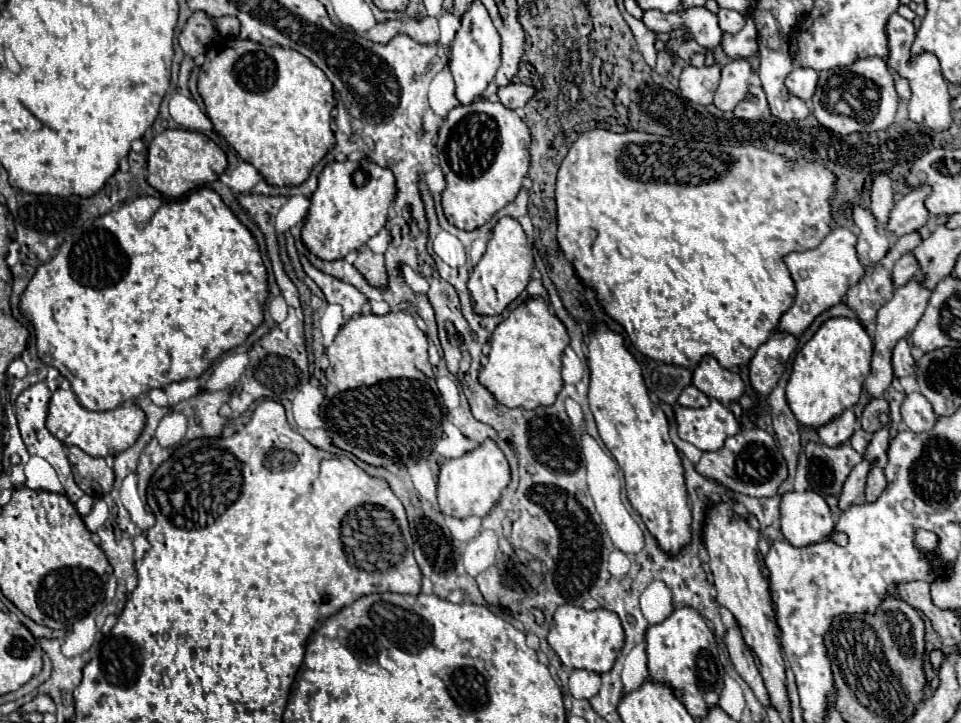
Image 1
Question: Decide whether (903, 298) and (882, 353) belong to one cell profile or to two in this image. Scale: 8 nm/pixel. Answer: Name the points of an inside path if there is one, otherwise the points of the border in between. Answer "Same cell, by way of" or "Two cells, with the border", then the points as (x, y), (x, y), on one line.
Same cell, by way of (893, 327)

